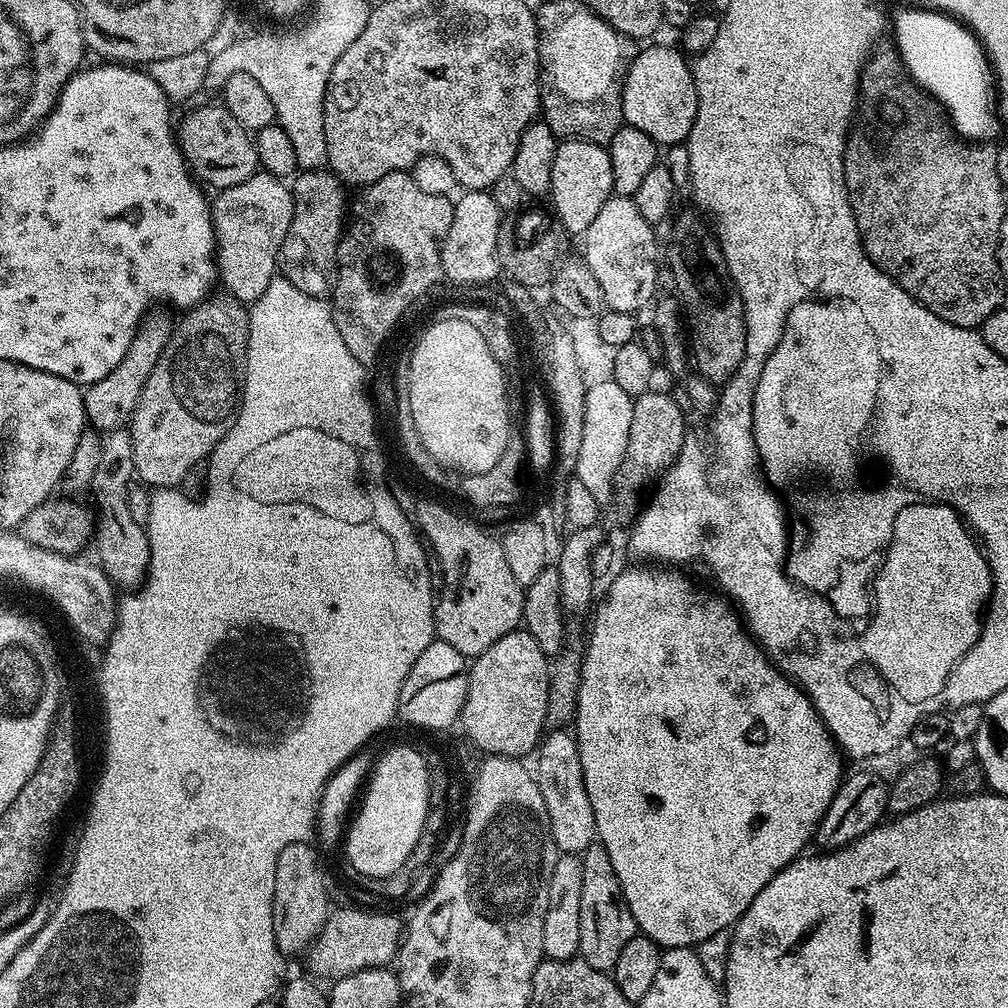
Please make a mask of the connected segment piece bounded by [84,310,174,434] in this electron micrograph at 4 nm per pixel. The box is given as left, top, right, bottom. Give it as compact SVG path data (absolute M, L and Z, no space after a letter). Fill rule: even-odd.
M168 310L149 311L137 326L126 354L122 354L122 362L118 362L118 366L114 366L114 370L106 374L106 378L87 385L84 392L84 415L95 431L107 434L116 428L125 427L131 421L132 411L138 406L138 398L142 398L146 378L150 378L162 350L172 337L174 316L172 320L171 314L173 315Z

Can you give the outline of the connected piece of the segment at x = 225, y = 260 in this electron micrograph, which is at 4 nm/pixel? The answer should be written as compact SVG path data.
M260 170L255 176L246 178L238 186L230 186L219 193L217 200L211 201L212 225L216 231L216 270L218 280L225 284L227 295L236 297L241 302L257 300L270 286L277 275L276 259L280 253L282 242L290 230L292 221L292 190L281 177L271 176L269 172Z

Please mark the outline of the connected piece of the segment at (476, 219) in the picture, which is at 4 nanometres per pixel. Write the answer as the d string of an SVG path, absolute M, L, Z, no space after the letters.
M468 190L464 197L453 203L454 218L450 222L450 230L446 230L448 244L442 242L445 268L449 276L457 280L477 280L481 286L488 286L500 272L498 262L498 230L502 213L498 202L494 202L491 191Z

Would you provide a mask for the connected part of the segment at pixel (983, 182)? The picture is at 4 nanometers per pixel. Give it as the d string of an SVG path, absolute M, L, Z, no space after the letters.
M877 47L864 62L864 69L860 72L860 86L858 89L858 111L854 116L854 123L848 133L848 143L844 145L844 181L850 198L850 206L854 210L856 225L860 231L860 241L864 243L866 254L874 263L893 280L897 280L926 310L938 314L946 322L963 328L979 329L1002 306L1000 300L1004 292L1000 289L1000 262L998 253L1000 251L1000 227L1006 219L1004 212L1005 185L1000 183L998 170L994 166L996 148L988 142L969 142L961 138L944 107L934 97L929 96L915 80L912 79L904 60L895 47Z

